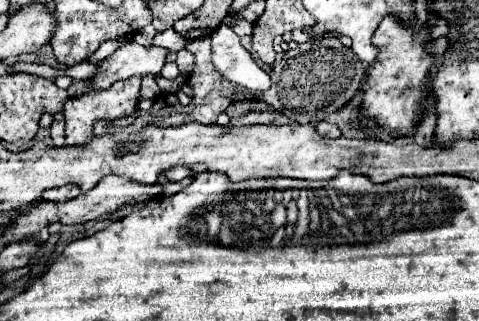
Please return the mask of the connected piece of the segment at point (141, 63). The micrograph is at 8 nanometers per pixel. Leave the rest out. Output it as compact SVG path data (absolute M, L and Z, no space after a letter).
M126 43L118 51L114 51L104 63L98 67L94 79L94 89L106 89L118 79L128 77L144 77L156 75L166 63L168 51L164 47L144 47L138 43Z

